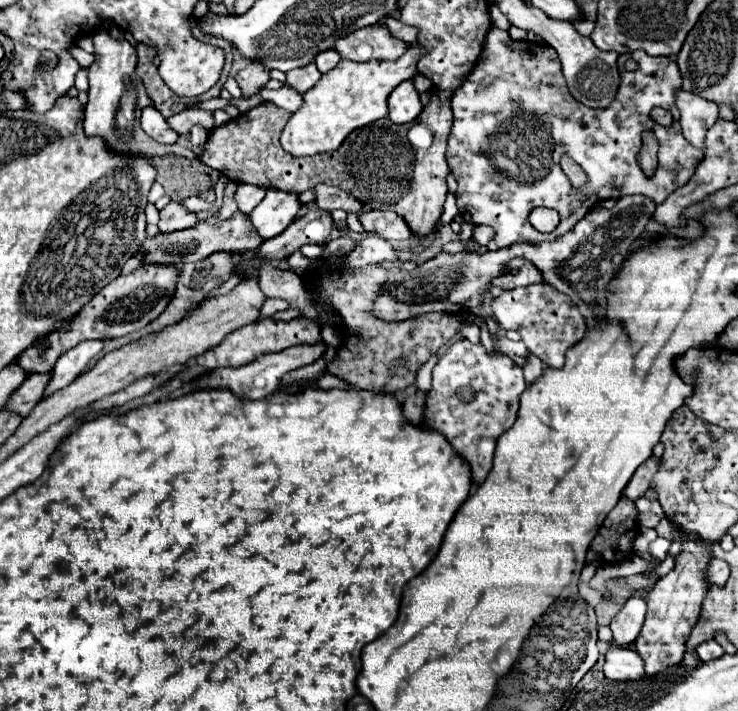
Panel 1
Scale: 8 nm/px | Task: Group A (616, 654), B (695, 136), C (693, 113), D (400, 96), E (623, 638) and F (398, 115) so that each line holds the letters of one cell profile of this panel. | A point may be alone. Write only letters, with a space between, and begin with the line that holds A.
A
B C
D F
E

